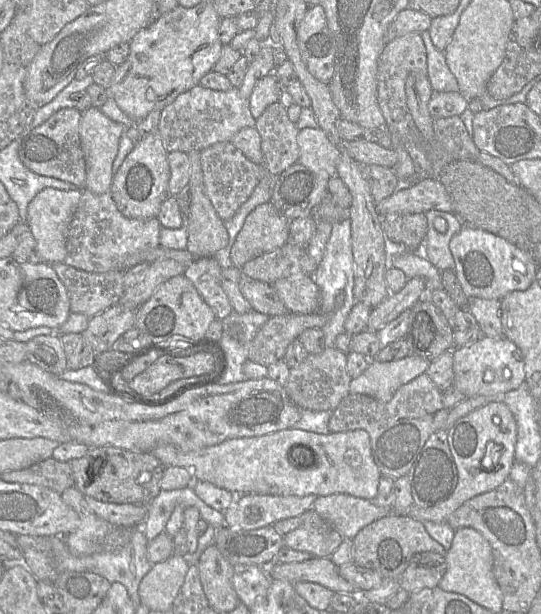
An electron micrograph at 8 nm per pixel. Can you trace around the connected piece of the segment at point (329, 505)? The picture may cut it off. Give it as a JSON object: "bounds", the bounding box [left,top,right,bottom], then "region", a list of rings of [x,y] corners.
{"bounds":[312,494,396,539],"region":[[[350,494],[318,496],[312,508],[344,539],[354,539],[368,524],[396,514],[393,508],[379,507],[373,501]]]}

